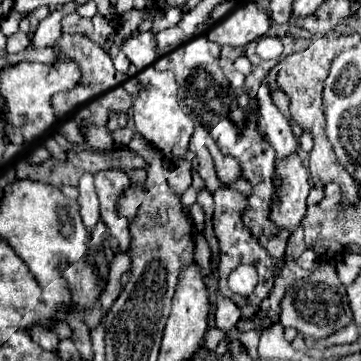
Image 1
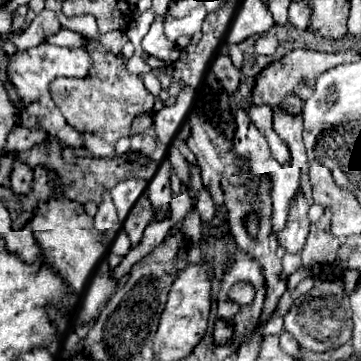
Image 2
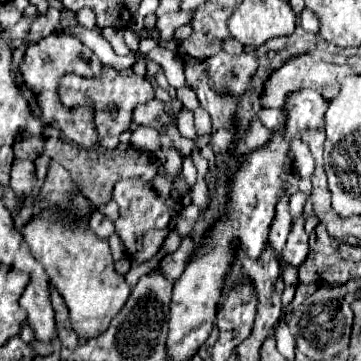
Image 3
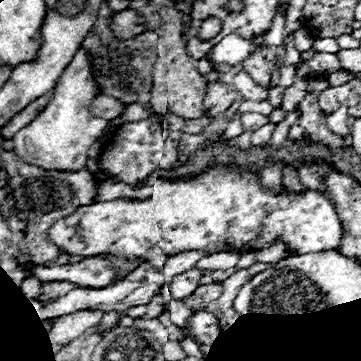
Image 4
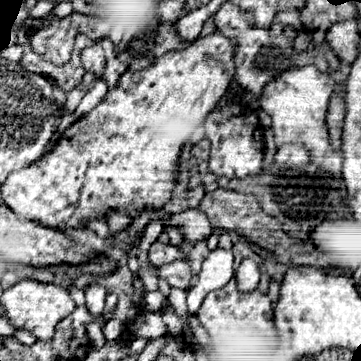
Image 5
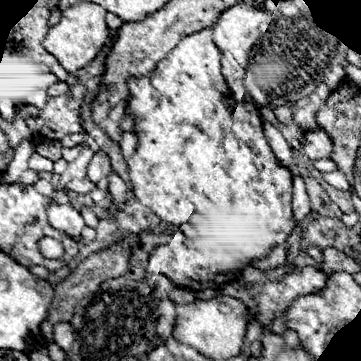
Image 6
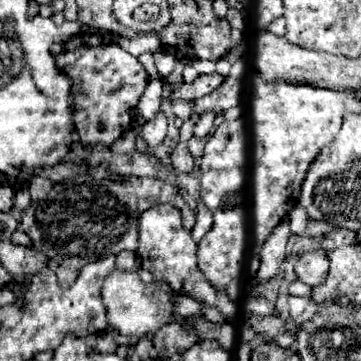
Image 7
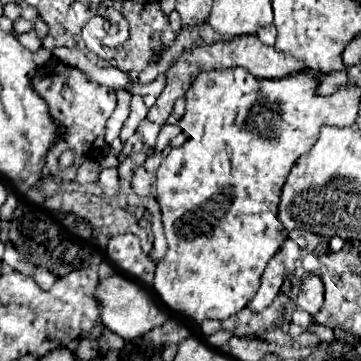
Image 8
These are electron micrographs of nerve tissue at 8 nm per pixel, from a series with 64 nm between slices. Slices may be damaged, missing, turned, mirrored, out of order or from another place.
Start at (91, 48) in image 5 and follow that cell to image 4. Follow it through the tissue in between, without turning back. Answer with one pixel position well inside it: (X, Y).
(184, 285)

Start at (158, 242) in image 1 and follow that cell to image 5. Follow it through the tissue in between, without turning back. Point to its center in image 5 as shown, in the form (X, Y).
(258, 55)

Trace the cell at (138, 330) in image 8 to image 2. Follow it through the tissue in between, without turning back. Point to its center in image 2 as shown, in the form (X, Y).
(80, 241)

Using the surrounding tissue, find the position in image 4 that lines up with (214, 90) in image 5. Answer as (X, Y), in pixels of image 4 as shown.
(112, 208)

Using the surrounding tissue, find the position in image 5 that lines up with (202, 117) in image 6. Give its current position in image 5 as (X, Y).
(78, 167)

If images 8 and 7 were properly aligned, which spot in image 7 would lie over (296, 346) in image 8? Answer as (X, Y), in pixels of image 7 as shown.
(302, 319)

